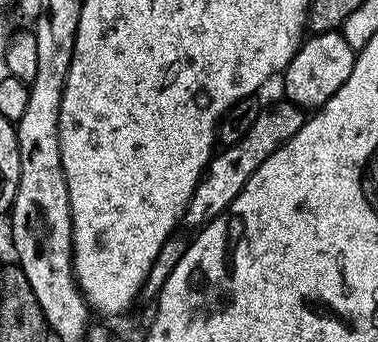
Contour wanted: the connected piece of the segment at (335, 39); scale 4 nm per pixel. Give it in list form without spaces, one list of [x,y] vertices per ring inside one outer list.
[[[340,29],[327,30],[322,34],[310,33],[283,71],[284,97],[309,112],[320,108],[327,104],[327,100],[331,100],[331,96],[335,96],[335,92],[339,92],[339,88],[343,88],[347,76],[351,76],[356,59],[355,51],[351,44],[347,44]]]

